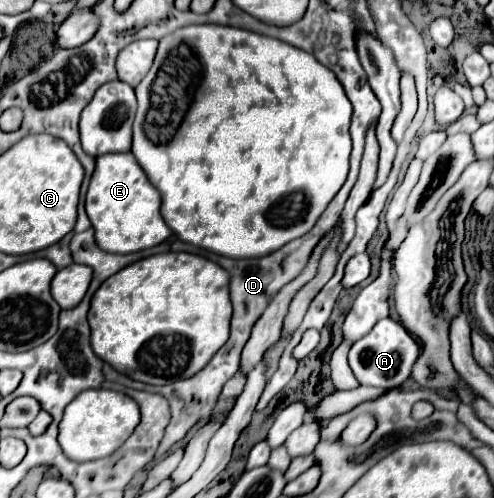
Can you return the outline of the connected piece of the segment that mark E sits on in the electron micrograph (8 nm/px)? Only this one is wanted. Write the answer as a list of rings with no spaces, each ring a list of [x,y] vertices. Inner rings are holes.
[[[109,153],[97,157],[97,167],[89,183],[85,209],[95,229],[97,245],[109,253],[143,251],[167,241],[173,235],[159,211],[159,191],[149,183],[147,175],[131,153]]]

